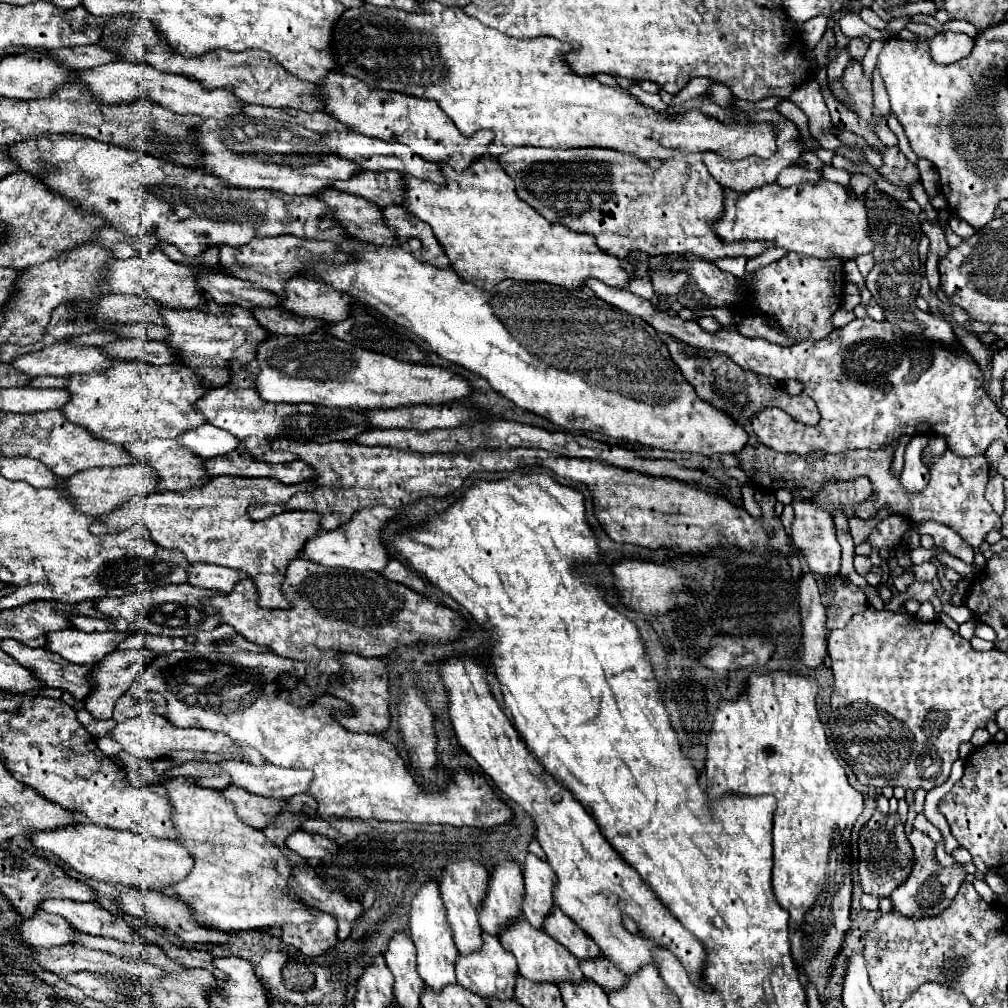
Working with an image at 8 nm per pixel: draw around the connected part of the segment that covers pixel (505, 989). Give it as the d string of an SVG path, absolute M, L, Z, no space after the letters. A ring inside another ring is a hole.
M482 934L484 946L480 952L476 954L468 954L468 956L460 956L456 962L456 978L458 984L474 994L478 994L480 998L498 998L498 1000L512 1000L514 998L514 986L516 986L516 976L518 976L518 968L516 968L516 960L512 960L510 952L504 952L504 948L500 946L496 936L490 934Z

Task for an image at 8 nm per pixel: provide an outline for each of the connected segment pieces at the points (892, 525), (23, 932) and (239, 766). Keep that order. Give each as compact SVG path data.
M888 516L886 520L878 522L878 526L866 538L866 542L870 546L876 546L876 548L894 548L900 544L906 530L908 530L908 522L904 518Z
M38 912L34 918L18 924L18 934L36 948L52 948L74 944L76 930L72 924L56 914Z
M226 760L220 764L228 774L232 774L234 784L246 788L252 794L268 798L292 798L308 790L312 782L310 770L280 768L280 766L254 766L246 762Z

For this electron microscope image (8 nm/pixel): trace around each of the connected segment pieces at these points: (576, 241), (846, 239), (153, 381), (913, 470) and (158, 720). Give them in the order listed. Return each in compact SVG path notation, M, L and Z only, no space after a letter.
M480 158L468 172L460 174L452 168L442 168L442 172L446 186L406 176L408 200L402 206L434 230L452 268L478 288L492 288L502 278L546 282L572 290L584 288L588 278L598 278L614 288L626 288L632 280L636 268L628 260L600 250L594 236L552 224L524 204L497 160Z
M820 180L816 186L798 184L790 188L766 184L748 194L738 194L726 188L724 216L714 224L714 230L726 242L776 240L778 248L822 260L854 260L856 256L874 250L864 200L850 198L844 186L826 180Z
M118 362L108 372L76 374L70 378L70 402L62 408L64 416L90 430L96 438L126 444L152 438L178 438L184 432L206 424L196 410L196 402L206 396L202 378L188 366L152 366L142 362Z
M916 436L910 440L908 448L906 448L906 456L904 456L904 470L902 470L902 486L908 492L920 492L926 488L928 484L928 468L924 466L924 462L920 460L922 450L928 444L928 436Z
M154 712L148 716L136 716L122 724L116 724L116 728L110 732L110 736L116 742L120 742L126 752L130 752L142 760L150 760L150 762L168 758L172 752L178 752L178 750L192 750L196 754L228 754L228 756L236 756L242 752L242 748L224 734L216 734L216 732L208 732L208 730L200 730L200 728L178 728L172 722L168 722L164 716L154 714Z

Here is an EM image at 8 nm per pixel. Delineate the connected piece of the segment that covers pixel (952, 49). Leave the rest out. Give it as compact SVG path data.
M940 32L932 40L928 40L930 54L938 64L952 64L954 60L962 60L972 50L974 40L962 32Z

